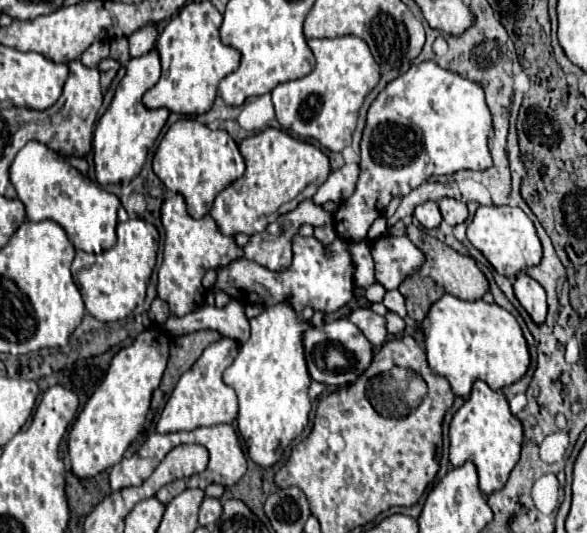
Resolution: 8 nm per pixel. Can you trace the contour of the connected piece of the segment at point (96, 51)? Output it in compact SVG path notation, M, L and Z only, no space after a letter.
M97 41L97 43L93 43L93 45L83 53L81 63L83 63L85 67L97 67L99 61L105 59L105 57L109 57L109 43Z

